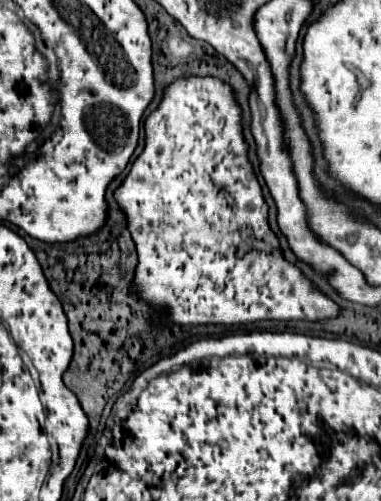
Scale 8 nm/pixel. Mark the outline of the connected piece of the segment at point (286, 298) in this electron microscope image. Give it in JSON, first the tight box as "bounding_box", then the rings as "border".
{"bounding_box":[115,77,339,325],"border":[[[213,77],[177,79],[165,89],[165,97],[155,113],[147,117],[145,135],[143,153],[115,191],[139,253],[133,289],[145,301],[159,309],[169,309],[167,321],[177,325],[233,325],[303,317],[319,321],[337,317],[339,305],[313,289],[301,271],[287,263],[279,251],[279,241],[267,225],[268,206],[261,195],[261,185],[247,159],[247,143],[241,135],[241,111],[227,85],[221,85]]]}

